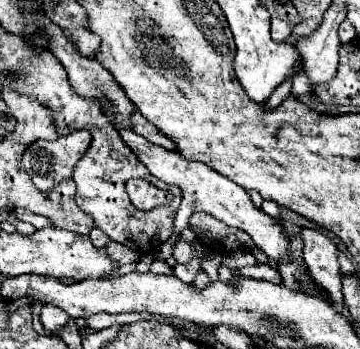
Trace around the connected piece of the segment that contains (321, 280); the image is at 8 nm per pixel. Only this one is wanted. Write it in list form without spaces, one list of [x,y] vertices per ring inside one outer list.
[[[302,228],[300,236],[304,240],[304,262],[312,278],[328,292],[328,296],[332,296],[332,302],[338,304],[336,308],[344,308],[336,244],[314,228]]]

